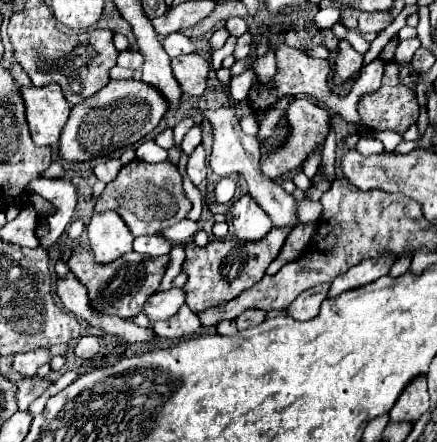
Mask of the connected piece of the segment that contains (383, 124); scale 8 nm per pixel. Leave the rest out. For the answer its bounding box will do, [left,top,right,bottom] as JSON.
[357,62,419,134]

